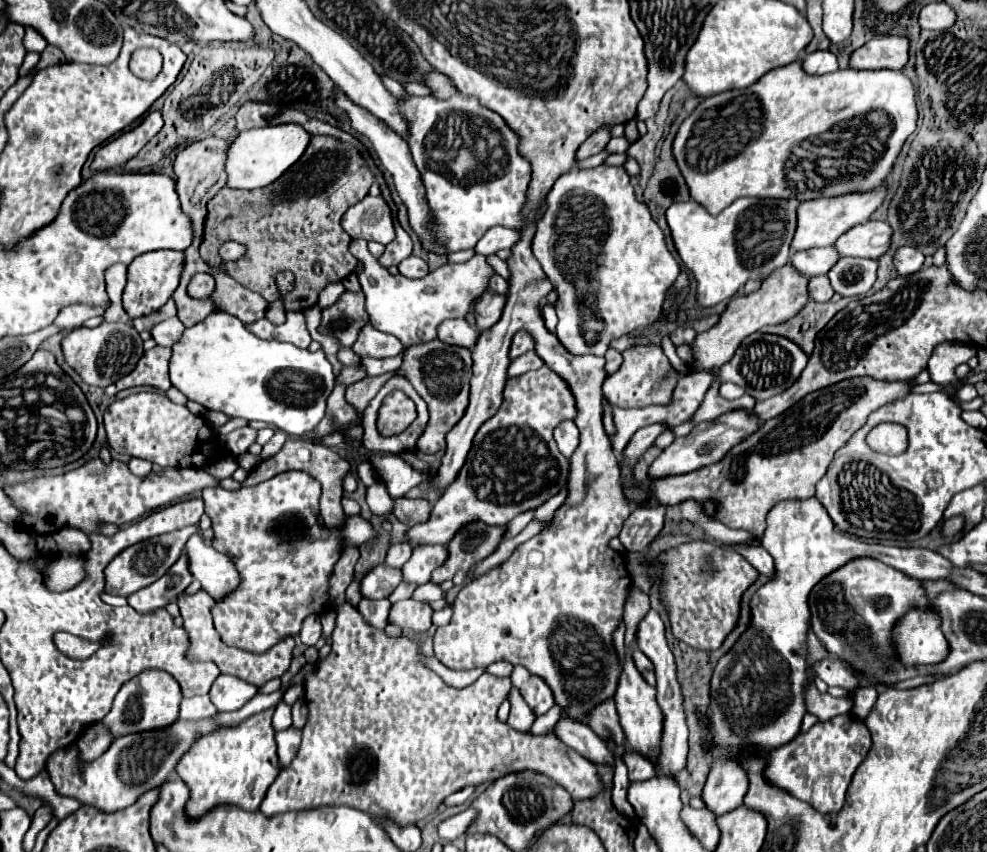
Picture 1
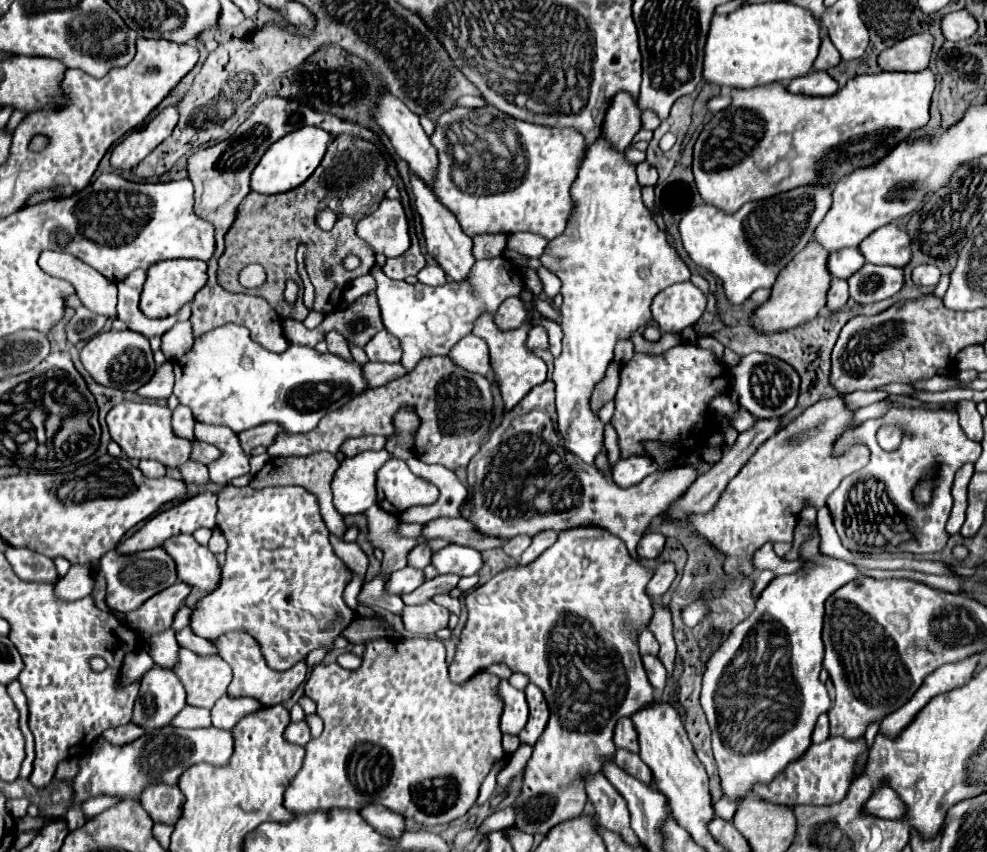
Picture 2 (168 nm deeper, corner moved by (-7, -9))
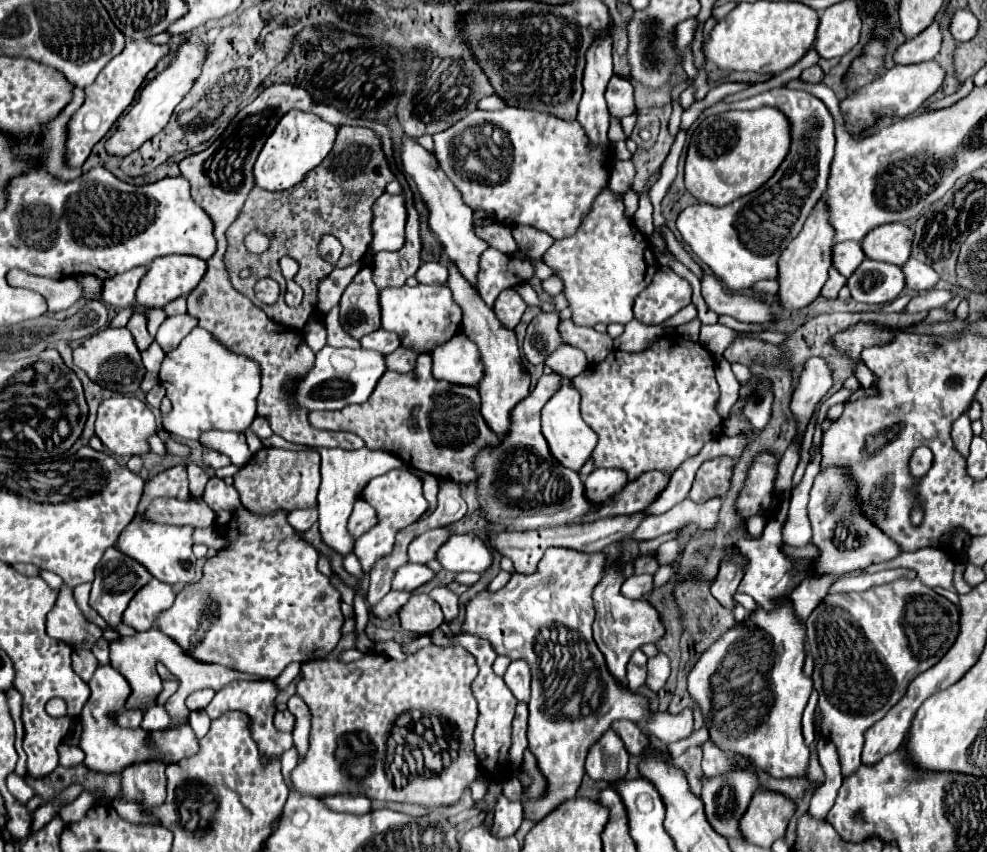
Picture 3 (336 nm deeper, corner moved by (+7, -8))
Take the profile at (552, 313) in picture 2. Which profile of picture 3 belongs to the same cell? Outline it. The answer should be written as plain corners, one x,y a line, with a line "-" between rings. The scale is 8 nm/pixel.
562,316
558,324
558,334
562,336
562,340
568,338
570,346
582,350
588,358
588,364
598,364
612,352
612,338
608,334
598,334
594,328
578,328
570,322
568,316

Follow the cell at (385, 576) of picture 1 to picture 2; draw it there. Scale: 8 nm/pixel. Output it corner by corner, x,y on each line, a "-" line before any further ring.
404,567
404,569
398,569
390,575
390,581
386,583
386,589
394,595
404,595
404,593
414,591
422,583
424,583
424,571
422,569

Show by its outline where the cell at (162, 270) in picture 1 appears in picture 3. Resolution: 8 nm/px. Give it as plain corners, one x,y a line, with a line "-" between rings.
196,256
154,258
138,284
136,304
144,308
162,308
180,296
188,296
204,272
206,262

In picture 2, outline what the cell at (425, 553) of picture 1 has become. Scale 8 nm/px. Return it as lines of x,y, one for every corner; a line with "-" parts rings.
448,545
434,553
432,565
438,569
438,573
454,573
458,577
476,575
484,561
480,551
464,545

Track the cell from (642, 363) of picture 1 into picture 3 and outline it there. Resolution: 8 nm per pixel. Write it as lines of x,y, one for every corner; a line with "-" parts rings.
668,334
662,336
658,342
654,342
650,348
642,350
642,352
622,352
622,350
612,350
604,362
596,364
590,368
590,372
580,374
574,378
574,386
578,386
580,394
582,394
582,418
586,420
586,424
598,434
598,446
592,454
596,468
622,468
628,474
628,480
638,478
640,474
648,472
648,470
664,470
668,474
672,474
686,458
696,456
700,452
700,448
714,438
714,434
722,434
722,418
716,414
716,400
720,396
718,392
718,382
714,378
714,358
712,354
702,348
702,344
698,342
686,342
684,338
680,338
678,334

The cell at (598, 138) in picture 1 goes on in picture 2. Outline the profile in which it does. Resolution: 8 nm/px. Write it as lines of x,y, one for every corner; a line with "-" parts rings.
626,91
616,93
604,119
604,135
616,145
616,149
624,151
640,129
642,111
638,103
632,101
632,97

